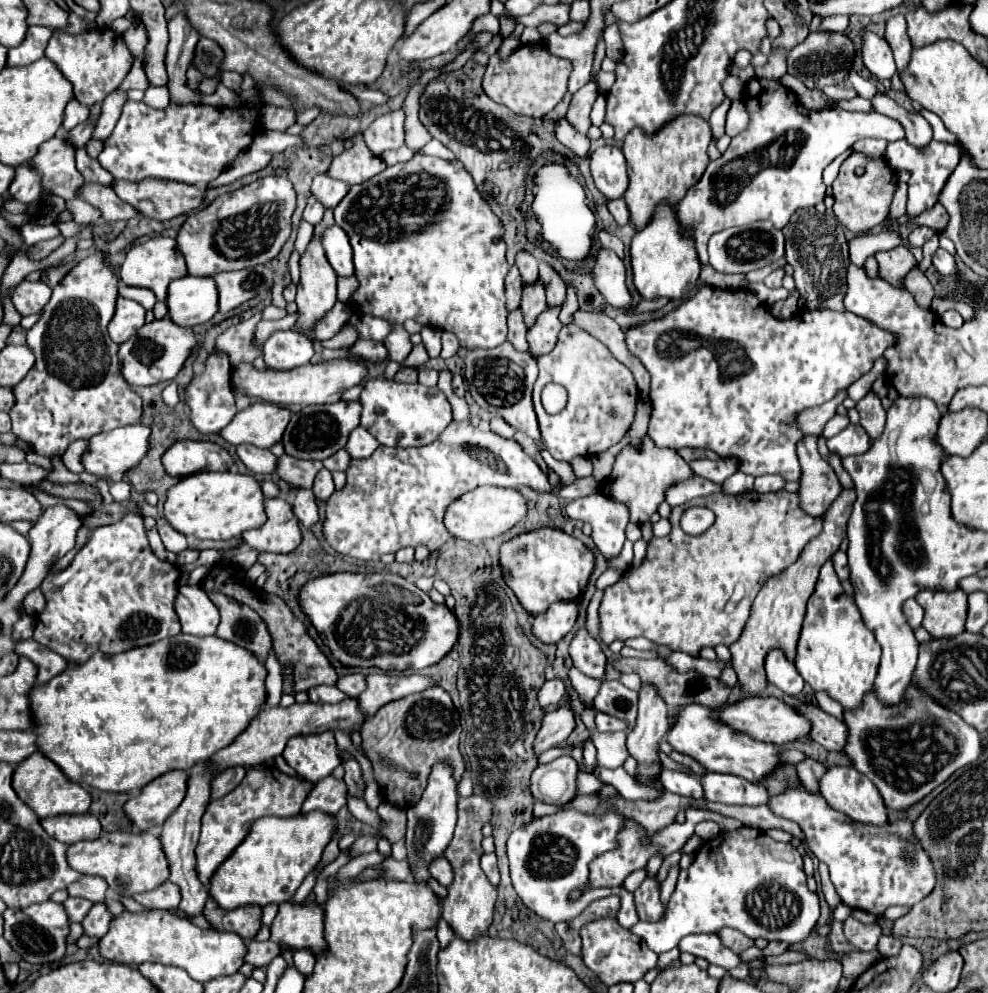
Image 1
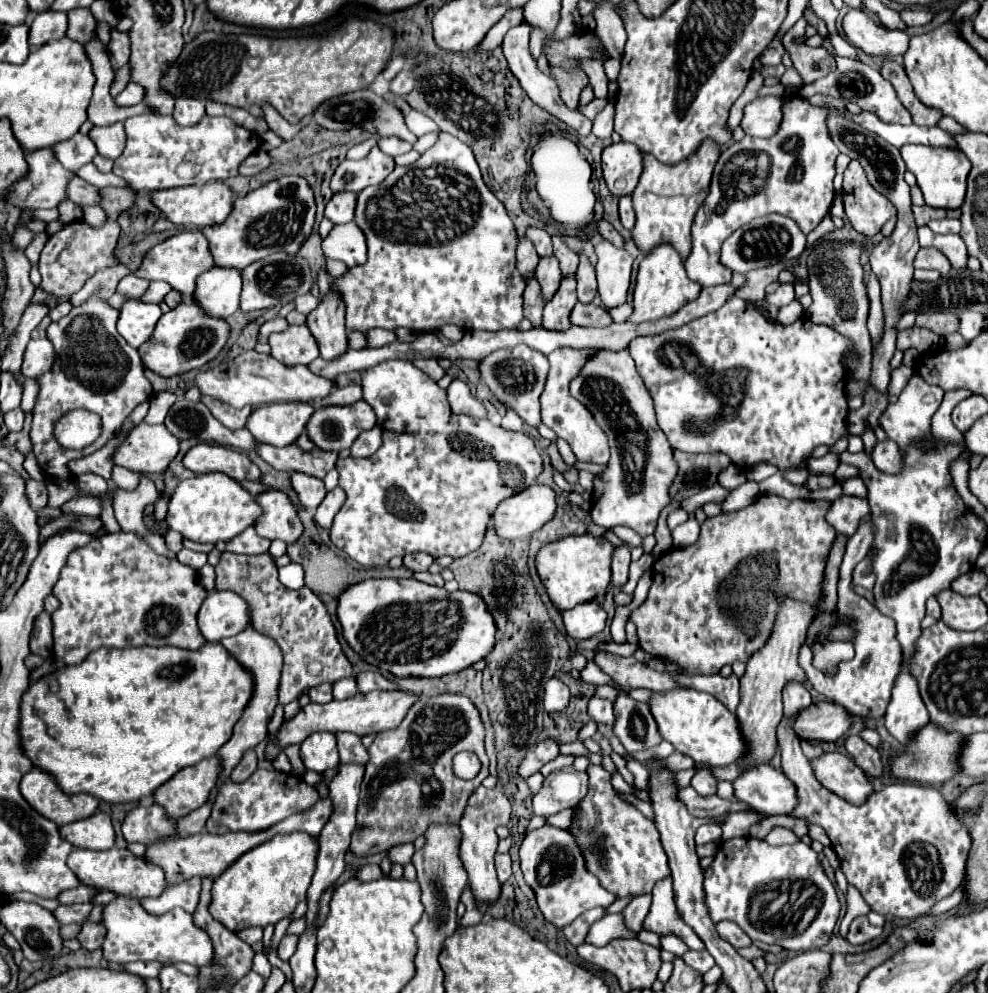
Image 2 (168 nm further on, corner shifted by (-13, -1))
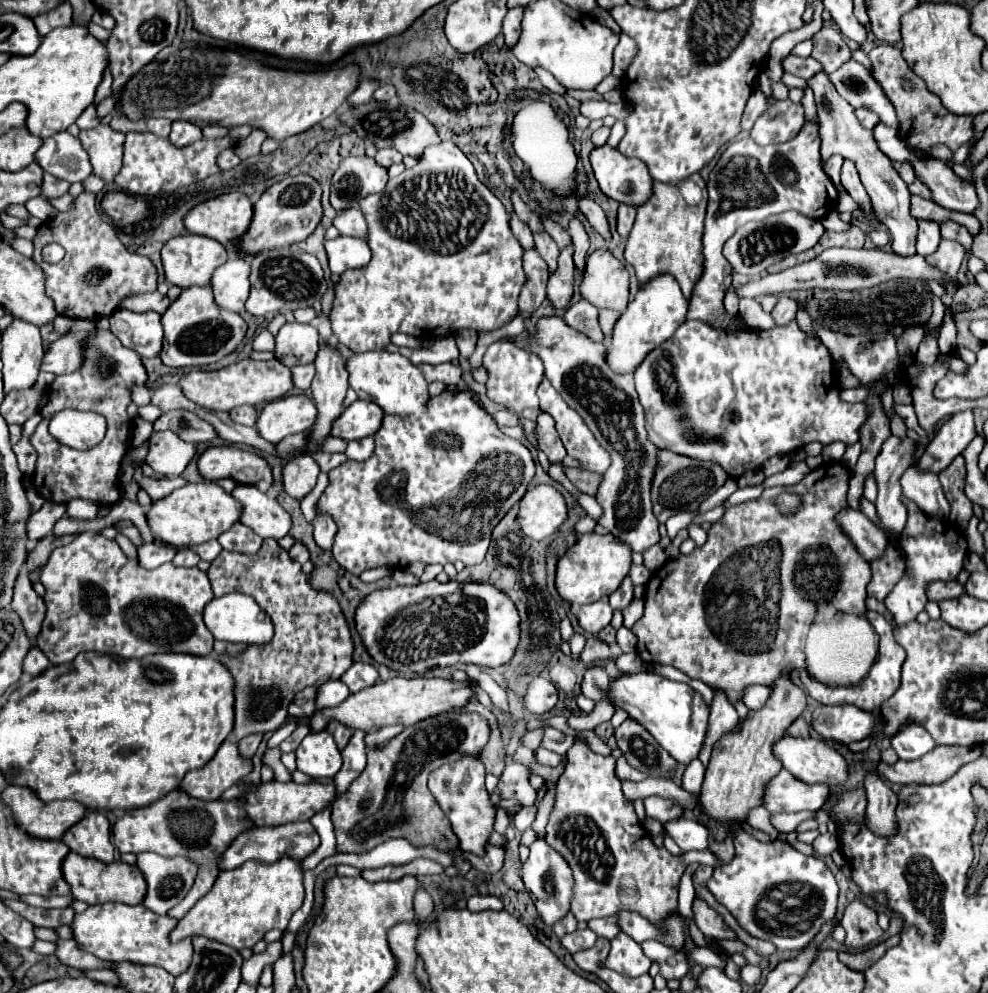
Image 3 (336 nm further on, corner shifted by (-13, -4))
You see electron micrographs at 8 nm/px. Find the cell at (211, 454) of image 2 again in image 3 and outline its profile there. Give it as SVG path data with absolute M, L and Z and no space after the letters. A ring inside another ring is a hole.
M211 446L199 456L197 466L201 476L211 482L235 478L235 482L257 486L261 492L267 492L273 484L269 464L255 452L237 446Z

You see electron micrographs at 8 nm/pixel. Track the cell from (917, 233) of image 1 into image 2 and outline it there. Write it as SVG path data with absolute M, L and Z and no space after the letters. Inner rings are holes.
M939 219L939 221L929 221L929 227L933 233L959 233L961 229L961 221L959 219Z

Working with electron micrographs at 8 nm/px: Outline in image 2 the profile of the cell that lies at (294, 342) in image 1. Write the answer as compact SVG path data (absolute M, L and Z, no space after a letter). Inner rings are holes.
M289 325L281 333L271 333L269 345L271 355L285 365L309 365L319 357L317 341L307 325Z

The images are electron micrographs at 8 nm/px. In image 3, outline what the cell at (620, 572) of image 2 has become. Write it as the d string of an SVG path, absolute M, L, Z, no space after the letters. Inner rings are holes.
M625 576L623 582L619 584L619 588L609 596L609 604L611 604L611 608L623 610L631 600L633 600L633 582L629 576Z

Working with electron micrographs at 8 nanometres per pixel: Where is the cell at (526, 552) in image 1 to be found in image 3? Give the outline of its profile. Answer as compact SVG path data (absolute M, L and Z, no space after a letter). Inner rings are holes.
M583 534L581 540L577 540L557 562L555 572L555 588L559 596L569 604L591 604L601 598L607 598L623 576L627 576L631 566L631 548L623 544L615 536L601 536L601 534Z

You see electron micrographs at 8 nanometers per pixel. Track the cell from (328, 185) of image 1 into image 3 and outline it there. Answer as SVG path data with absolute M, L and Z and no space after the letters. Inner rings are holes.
M347 208L347 210L339 212L333 220L333 226L345 236L361 236L361 238L367 236L365 218L363 218L361 210L357 210L357 208Z

